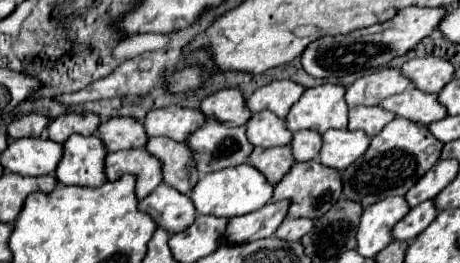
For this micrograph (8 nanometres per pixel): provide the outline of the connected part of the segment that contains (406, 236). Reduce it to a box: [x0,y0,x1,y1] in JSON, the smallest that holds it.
[392,200,436,242]

